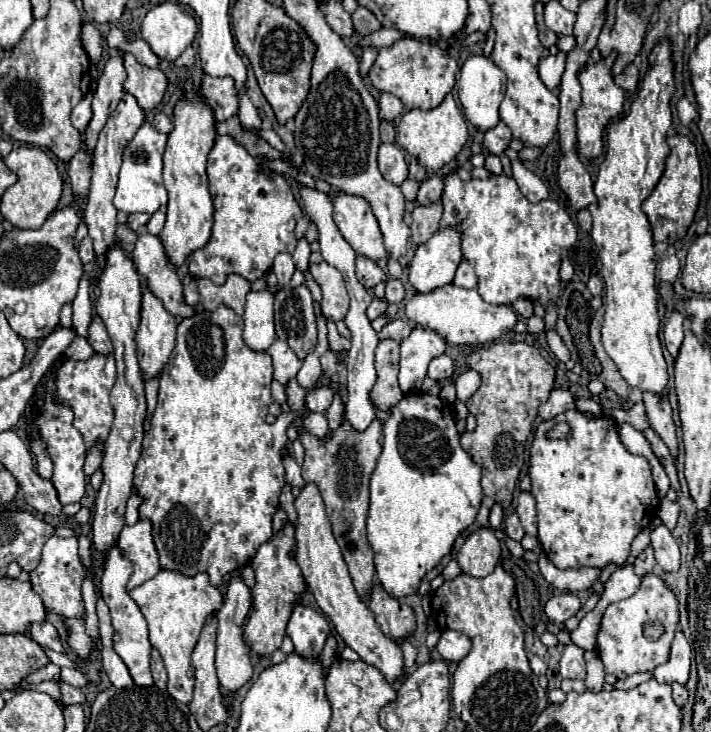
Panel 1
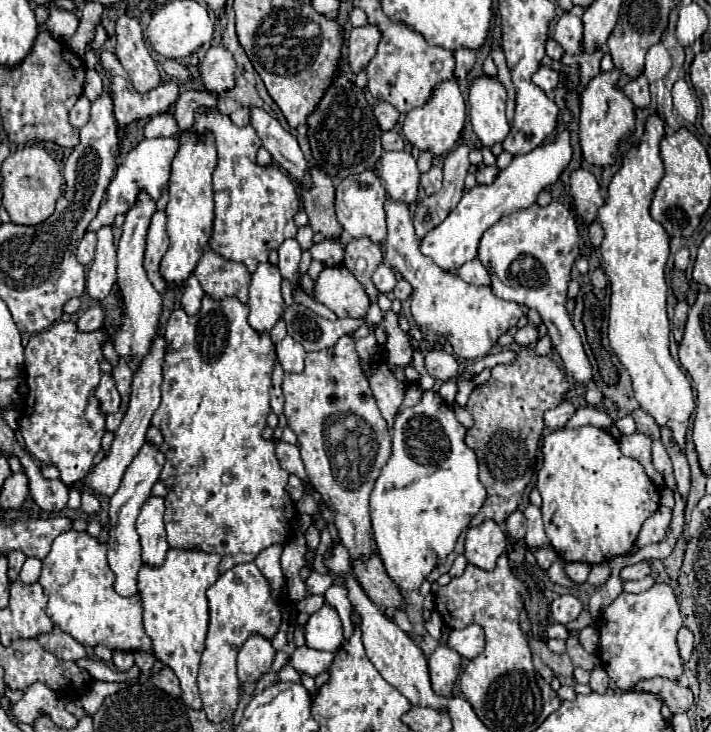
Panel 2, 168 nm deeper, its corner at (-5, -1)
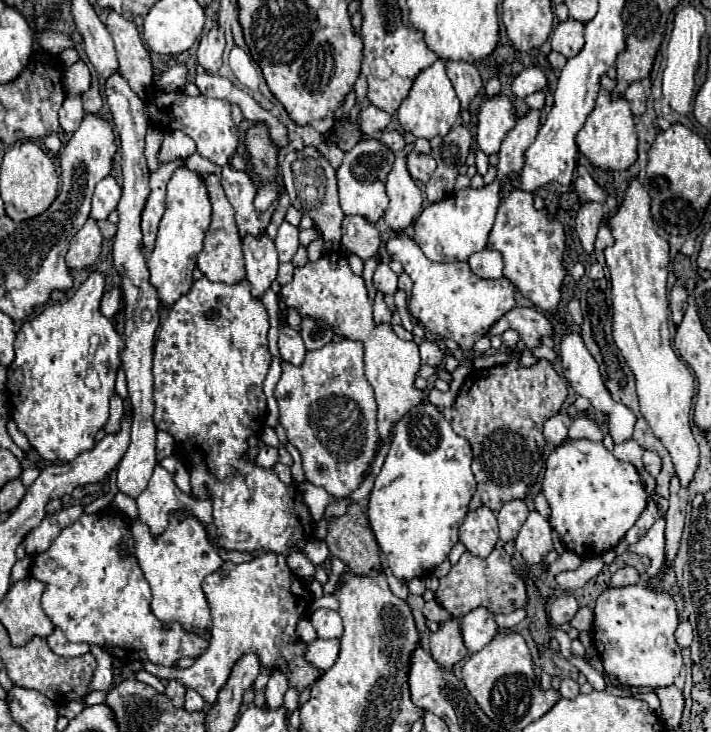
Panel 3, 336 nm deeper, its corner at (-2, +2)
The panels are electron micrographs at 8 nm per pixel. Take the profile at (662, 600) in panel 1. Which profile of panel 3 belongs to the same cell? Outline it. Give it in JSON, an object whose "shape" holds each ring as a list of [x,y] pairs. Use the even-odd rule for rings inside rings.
{"shape":[[[643,584],[607,588],[595,604],[593,646],[605,666],[605,672],[629,686],[669,686],[679,676],[683,666],[681,648],[675,642],[677,610],[669,592]]]}

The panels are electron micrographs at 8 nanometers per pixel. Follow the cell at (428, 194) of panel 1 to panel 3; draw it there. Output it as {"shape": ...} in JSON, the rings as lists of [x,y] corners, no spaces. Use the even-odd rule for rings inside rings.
{"shape":[[[411,152],[407,156],[407,168],[409,168],[413,180],[419,180],[425,184],[431,178],[431,174],[435,172],[435,160],[431,156],[421,156],[421,154]]]}

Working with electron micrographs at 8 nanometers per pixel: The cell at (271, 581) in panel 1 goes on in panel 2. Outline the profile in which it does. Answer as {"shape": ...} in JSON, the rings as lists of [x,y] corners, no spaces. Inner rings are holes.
{"shape":[[[252,635],[238,653],[238,679],[240,687],[244,683],[258,681],[272,665],[276,649],[272,643],[260,635]]]}

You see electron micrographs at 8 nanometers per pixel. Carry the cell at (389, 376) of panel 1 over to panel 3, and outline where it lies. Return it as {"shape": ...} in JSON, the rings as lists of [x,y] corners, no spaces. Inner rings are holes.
{"shape":[[[345,216],[341,248],[347,256],[357,254],[365,262],[379,254],[379,244],[381,236],[373,224],[361,216]]]}

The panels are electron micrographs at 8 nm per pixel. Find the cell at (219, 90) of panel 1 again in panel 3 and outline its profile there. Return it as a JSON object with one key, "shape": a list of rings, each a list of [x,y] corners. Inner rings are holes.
{"shape":[[[211,28],[207,34],[199,40],[197,50],[197,62],[209,72],[215,74],[221,68],[223,62],[223,50],[225,50],[225,34],[219,28]]]}

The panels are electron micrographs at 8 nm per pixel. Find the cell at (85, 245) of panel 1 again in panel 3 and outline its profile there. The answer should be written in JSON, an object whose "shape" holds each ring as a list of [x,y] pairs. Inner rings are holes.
{"shape":[[[93,218],[85,222],[85,226],[73,236],[69,252],[67,252],[67,264],[71,270],[87,268],[99,262],[101,256],[101,230]]]}

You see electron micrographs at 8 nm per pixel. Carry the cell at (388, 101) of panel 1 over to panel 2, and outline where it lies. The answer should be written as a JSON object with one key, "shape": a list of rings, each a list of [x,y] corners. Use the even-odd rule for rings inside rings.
{"shape":[[[380,101],[380,103],[376,103],[376,107],[374,107],[374,117],[376,117],[378,127],[380,127],[382,131],[390,131],[390,129],[396,125],[400,113],[398,113],[390,103]]]}

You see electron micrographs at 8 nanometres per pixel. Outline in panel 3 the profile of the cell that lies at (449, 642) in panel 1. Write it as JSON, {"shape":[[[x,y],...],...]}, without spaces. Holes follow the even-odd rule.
{"shape":[[[477,608],[461,618],[461,636],[471,654],[479,652],[485,644],[489,644],[495,632],[497,624],[485,608]]]}

